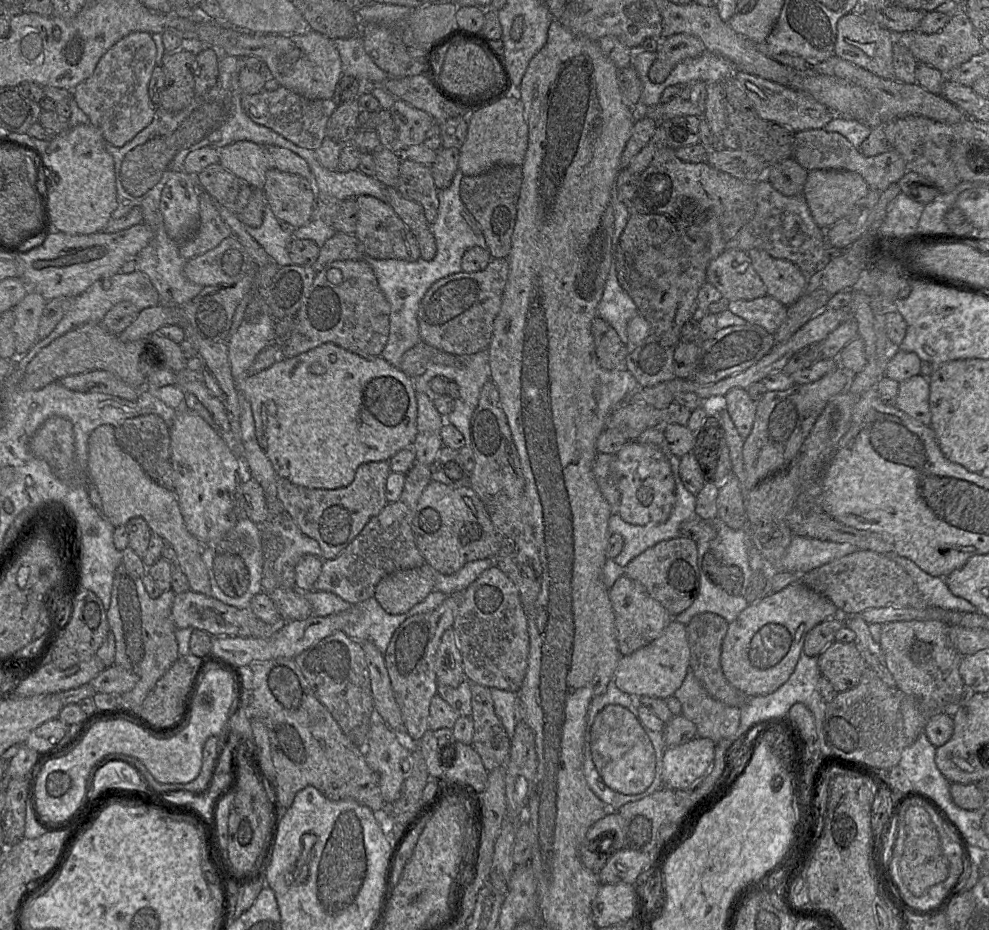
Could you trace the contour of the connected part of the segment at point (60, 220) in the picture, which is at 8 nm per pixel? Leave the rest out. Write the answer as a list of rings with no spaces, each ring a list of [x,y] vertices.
[[[90,123],[70,127],[50,142],[43,157],[49,181],[49,213],[54,230],[71,235],[101,232],[118,206],[114,159],[106,150],[101,131]]]

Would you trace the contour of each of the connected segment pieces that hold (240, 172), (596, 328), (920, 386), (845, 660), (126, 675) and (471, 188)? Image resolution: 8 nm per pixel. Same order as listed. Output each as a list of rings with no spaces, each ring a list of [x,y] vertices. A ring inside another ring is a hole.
[[[237,141],[218,149],[219,164],[253,189],[263,189],[270,168],[263,147],[251,141]]]
[[[598,316],[591,329],[599,365],[606,370],[624,368],[629,347],[621,341],[615,329]]]
[[[919,374],[900,382],[896,406],[913,419],[930,426],[928,378]]]
[[[832,642],[818,657],[821,675],[826,678],[836,692],[844,692],[856,687],[863,674],[865,663],[854,642]]]
[[[111,665],[101,671],[89,684],[96,693],[120,696],[131,690],[138,682],[138,676],[132,671]]]
[[[496,165],[478,175],[460,179],[460,198],[482,231],[486,247],[493,259],[507,258],[516,222],[517,203],[522,185],[522,167]]]

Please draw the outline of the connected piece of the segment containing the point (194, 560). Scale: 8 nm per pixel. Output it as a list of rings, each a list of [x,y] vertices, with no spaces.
[[[111,425],[99,426],[89,438],[88,482],[96,487],[103,515],[110,524],[118,527],[126,525],[132,518],[143,518],[152,533],[174,548],[178,565],[187,577],[190,590],[212,596],[207,568],[202,559],[203,545],[188,531],[174,491],[152,480],[137,461],[120,447],[115,438],[115,427]]]

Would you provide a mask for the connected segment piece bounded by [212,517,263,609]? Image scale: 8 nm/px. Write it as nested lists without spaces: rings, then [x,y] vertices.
[[[243,518],[228,531],[222,540],[212,544],[223,551],[239,554],[249,572],[249,586],[240,600],[229,600],[229,606],[238,609],[249,608],[251,599],[262,592],[263,548],[260,526]]]

